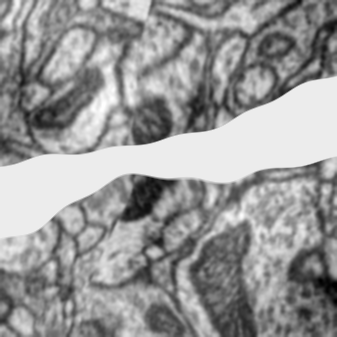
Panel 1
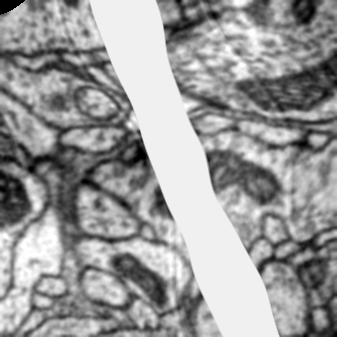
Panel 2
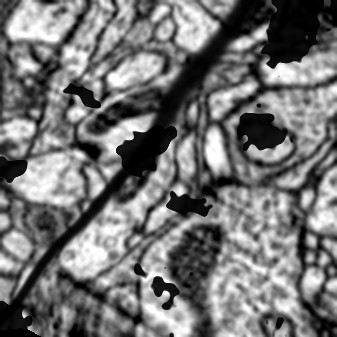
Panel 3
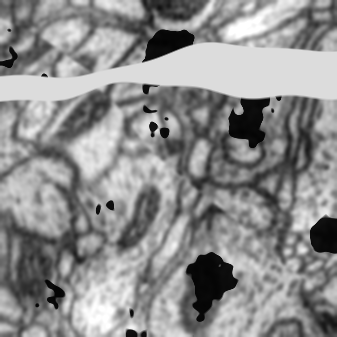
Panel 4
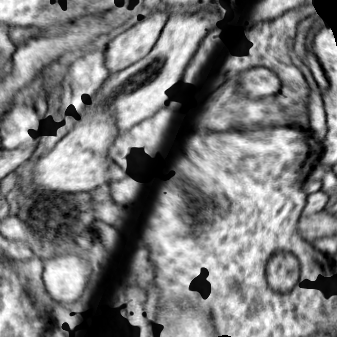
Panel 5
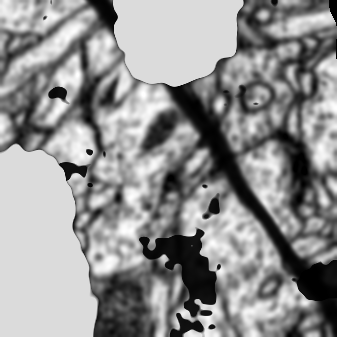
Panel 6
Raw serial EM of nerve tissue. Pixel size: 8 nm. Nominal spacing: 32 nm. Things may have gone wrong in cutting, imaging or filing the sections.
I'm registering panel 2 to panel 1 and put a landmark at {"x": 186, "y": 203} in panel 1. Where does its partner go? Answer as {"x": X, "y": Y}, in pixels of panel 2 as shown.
{"x": 243, "y": 139}

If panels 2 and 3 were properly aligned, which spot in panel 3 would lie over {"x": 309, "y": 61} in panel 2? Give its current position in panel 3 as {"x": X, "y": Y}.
{"x": 223, "y": 294}

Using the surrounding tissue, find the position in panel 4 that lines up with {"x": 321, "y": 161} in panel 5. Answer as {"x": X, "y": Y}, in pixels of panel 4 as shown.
{"x": 288, "y": 229}

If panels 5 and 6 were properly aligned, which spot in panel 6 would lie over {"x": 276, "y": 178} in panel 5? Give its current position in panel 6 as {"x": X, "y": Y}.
{"x": 273, "y": 198}

